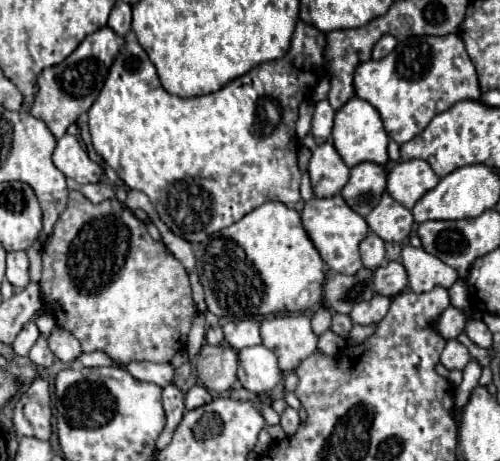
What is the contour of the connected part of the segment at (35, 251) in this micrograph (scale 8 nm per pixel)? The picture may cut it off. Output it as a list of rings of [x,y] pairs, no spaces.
[[[33,242],[33,246],[27,250],[27,256],[31,260],[31,280],[39,282],[39,276],[41,276],[41,242]]]

